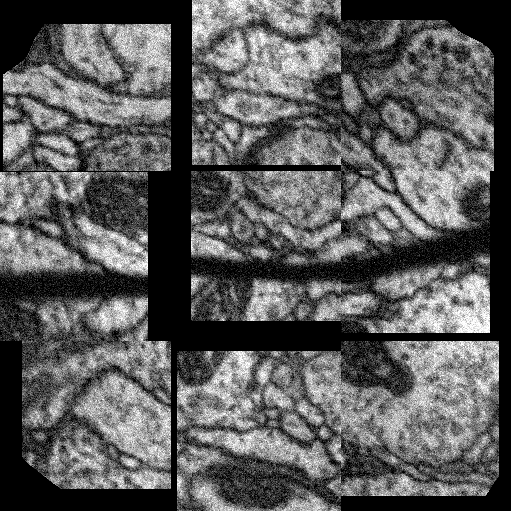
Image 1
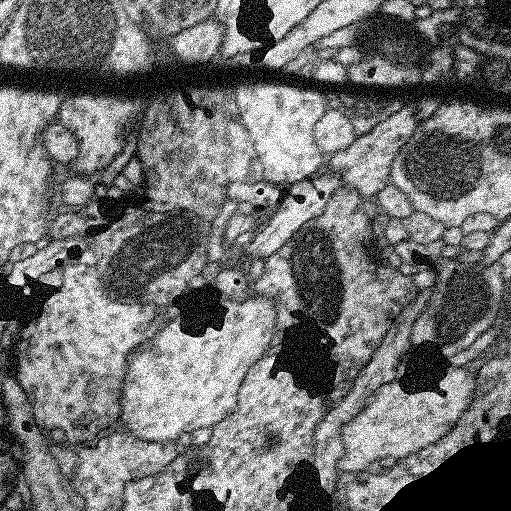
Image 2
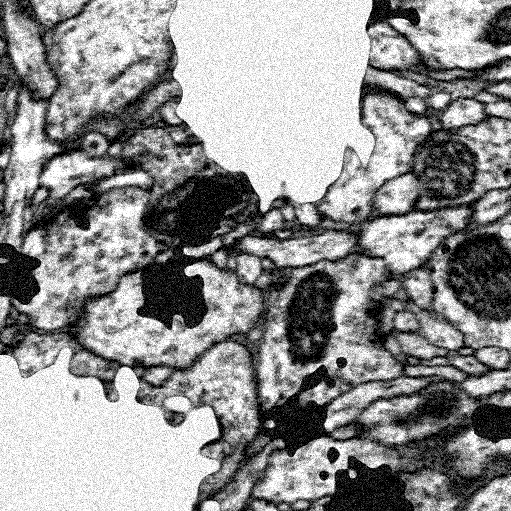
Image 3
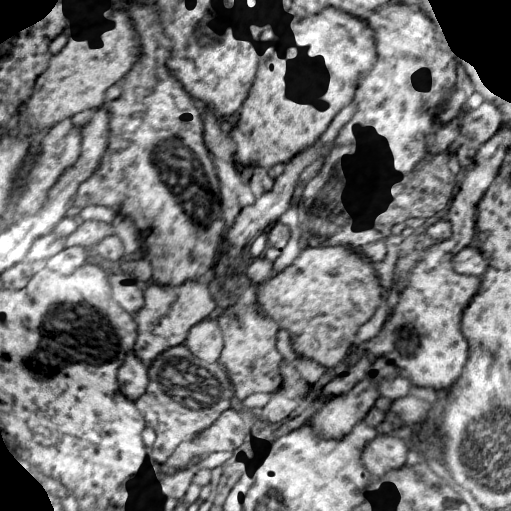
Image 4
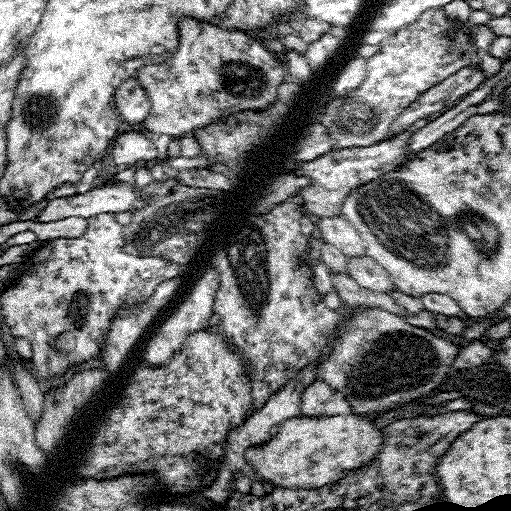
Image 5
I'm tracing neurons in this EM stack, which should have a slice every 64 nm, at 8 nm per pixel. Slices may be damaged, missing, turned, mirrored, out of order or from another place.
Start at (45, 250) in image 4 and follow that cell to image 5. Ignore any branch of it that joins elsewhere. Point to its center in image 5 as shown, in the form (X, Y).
(448, 324)

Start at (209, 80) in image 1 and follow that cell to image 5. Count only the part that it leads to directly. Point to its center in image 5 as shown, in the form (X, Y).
(129, 148)

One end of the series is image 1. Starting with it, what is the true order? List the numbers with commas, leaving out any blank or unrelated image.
1, 4, 3, 2, 5

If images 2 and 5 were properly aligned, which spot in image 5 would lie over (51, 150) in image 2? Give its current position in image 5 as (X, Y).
(117, 97)

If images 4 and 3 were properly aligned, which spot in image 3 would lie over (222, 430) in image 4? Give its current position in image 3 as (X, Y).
(471, 116)

